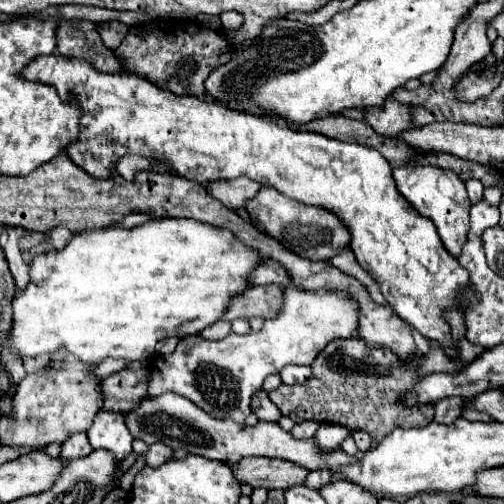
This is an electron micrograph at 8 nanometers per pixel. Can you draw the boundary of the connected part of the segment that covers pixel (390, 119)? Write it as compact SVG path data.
M388 99L384 107L368 107L364 111L364 121L376 131L382 133L382 137L396 139L404 129L414 127L412 115L410 115L410 105L398 103L394 99Z

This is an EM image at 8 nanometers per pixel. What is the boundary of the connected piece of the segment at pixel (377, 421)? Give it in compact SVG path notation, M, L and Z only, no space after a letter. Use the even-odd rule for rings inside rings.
M360 337L334 339L328 343L316 361L312 363L312 377L302 385L280 385L268 395L276 403L282 415L290 417L294 423L320 421L338 423L348 429L366 431L372 437L372 445L378 445L396 427L414 427L434 421L434 405L404 405L396 401L404 389L412 389L412 381L426 377L418 371L420 353L400 359L396 353L384 347L368 347ZM348 345L348 361L346 361ZM412 413L412 417L402 417Z

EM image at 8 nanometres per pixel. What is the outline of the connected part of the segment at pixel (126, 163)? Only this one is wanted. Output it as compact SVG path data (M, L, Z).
M126 155L126 157L120 159L118 165L116 165L116 171L118 171L124 179L128 179L128 181L134 181L134 175L136 175L136 173L148 171L148 169L150 169L148 159L140 157L140 155Z

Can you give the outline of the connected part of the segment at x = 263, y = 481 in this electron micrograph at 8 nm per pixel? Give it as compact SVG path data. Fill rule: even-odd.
M244 457L232 471L240 483L250 483L252 487L264 489L288 489L302 485L308 469L302 465L292 465L284 459L266 459L266 457Z

